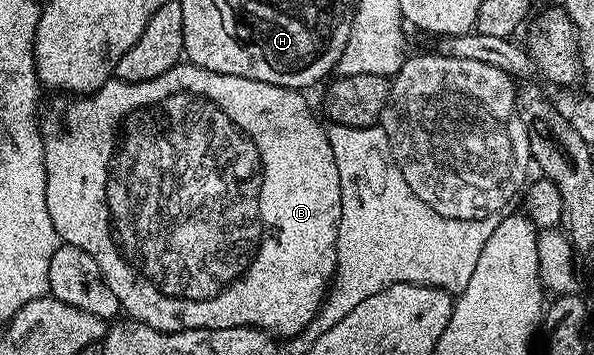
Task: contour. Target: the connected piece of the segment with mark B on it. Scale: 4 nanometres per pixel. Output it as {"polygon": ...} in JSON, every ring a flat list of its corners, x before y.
{"polygon":[[181,63,170,67,158,79,146,79,138,83,130,83,119,79,109,79,105,85,95,89,93,93,77,96,69,100,67,96,56,95,48,105,44,117,39,122,40,138,44,141,44,162,46,163,46,211,50,211,50,223,54,223,54,231,60,237,61,242,73,245,98,263,106,283,110,283,110,291,118,295,118,303,121,310,133,321,145,321,150,327,160,329,163,333,181,333,183,329,233,329,234,327,251,327,262,329,266,333,279,335,281,338,303,334,304,329,314,319,314,315,320,310,326,296,326,290,331,286,336,276,336,236,338,235,338,223,340,222,340,204,342,203,342,191,338,183,338,163,334,163,334,151,330,151,330,139,327,128,322,124,321,118,312,114,308,106,305,94,299,89,287,89,270,83,262,83,254,79,242,79,238,75,218,75,214,71,206,71,202,67,191,63]]}

